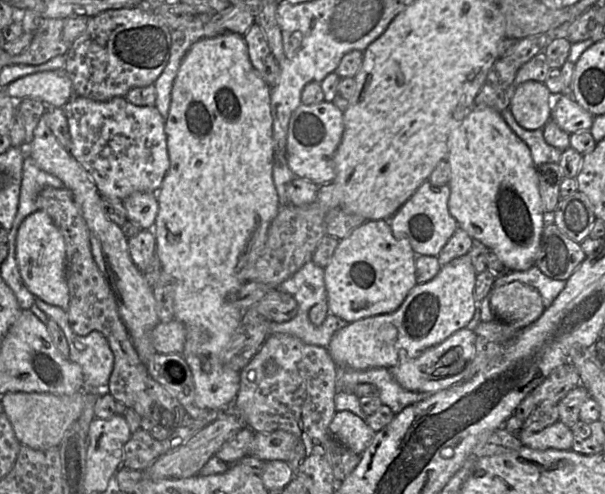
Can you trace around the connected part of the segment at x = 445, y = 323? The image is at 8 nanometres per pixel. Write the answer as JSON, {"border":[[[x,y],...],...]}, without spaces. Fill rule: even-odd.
{"border":[[[468,254],[442,266],[438,274],[426,283],[416,284],[402,304],[393,312],[359,319],[338,330],[327,348],[337,368],[364,370],[375,367],[392,368],[417,357],[425,349],[437,345],[450,335],[465,328],[474,316],[477,273]]]}

